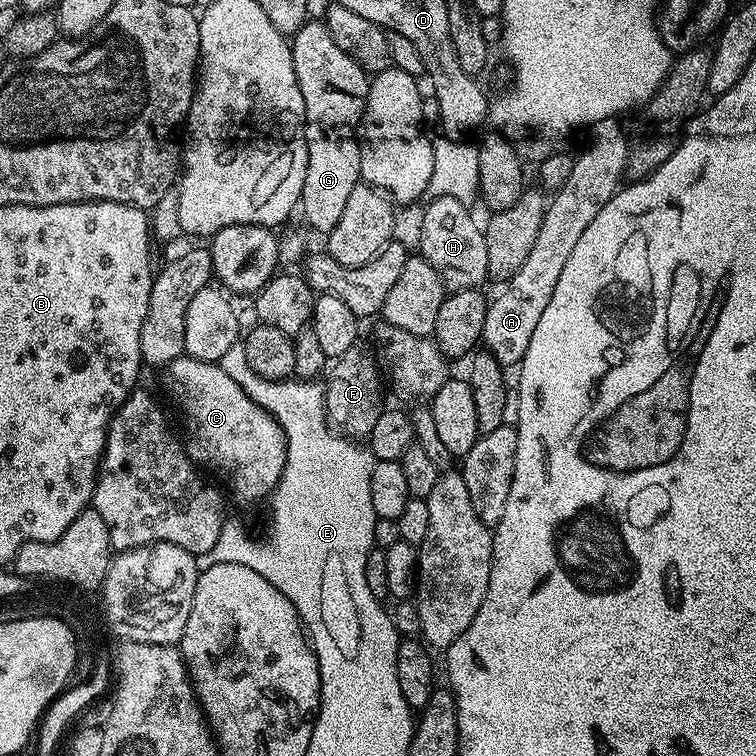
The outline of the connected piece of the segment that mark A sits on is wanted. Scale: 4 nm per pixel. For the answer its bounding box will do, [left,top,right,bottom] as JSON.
[482,119,628,366]

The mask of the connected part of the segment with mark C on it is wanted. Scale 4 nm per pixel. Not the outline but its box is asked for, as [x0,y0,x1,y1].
[163,355,288,504]

